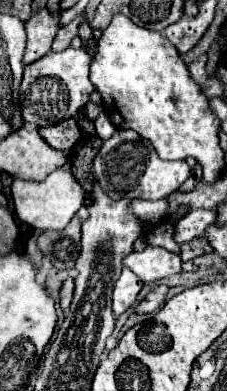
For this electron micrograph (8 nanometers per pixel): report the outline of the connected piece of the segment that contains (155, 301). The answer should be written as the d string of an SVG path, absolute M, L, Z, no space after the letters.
M167 285L155 287L155 289L139 303L139 307L137 307L135 311L137 311L137 313L153 313L153 311L157 311L157 309L163 305L163 301L165 301L167 291L169 291Z

